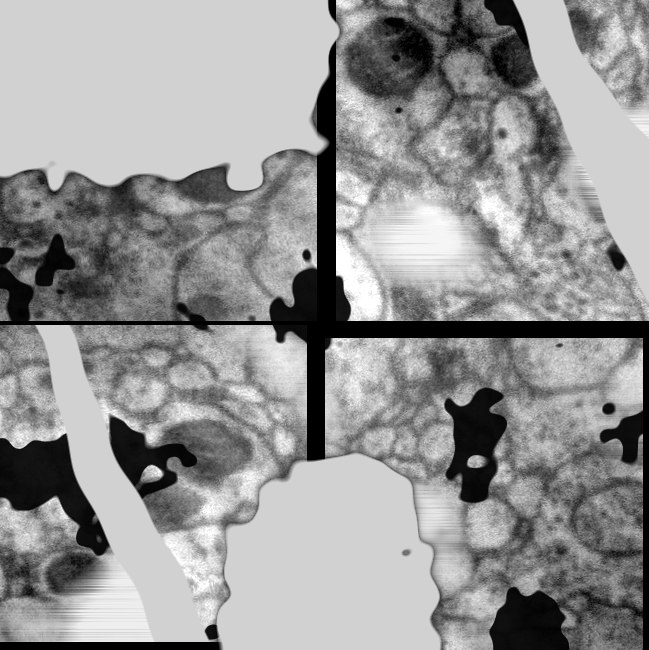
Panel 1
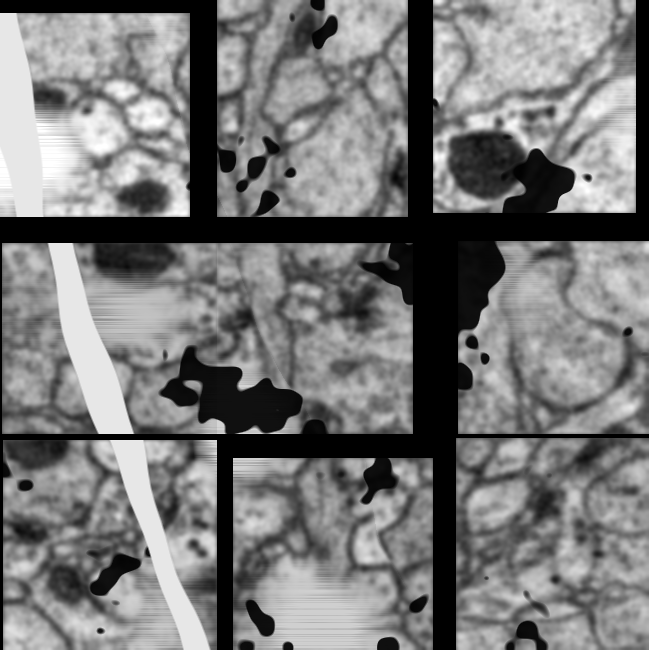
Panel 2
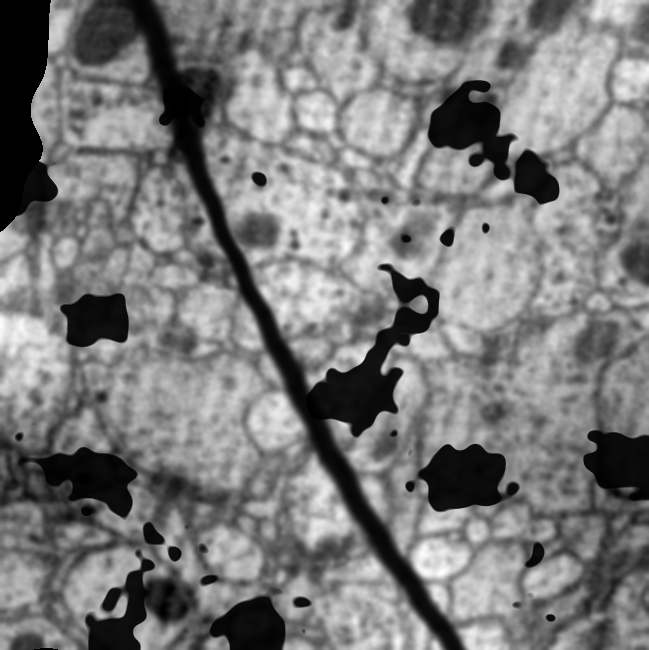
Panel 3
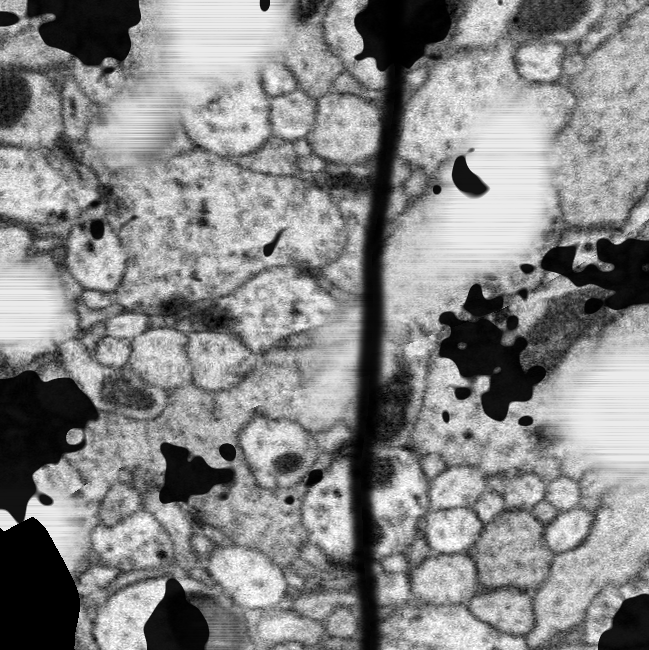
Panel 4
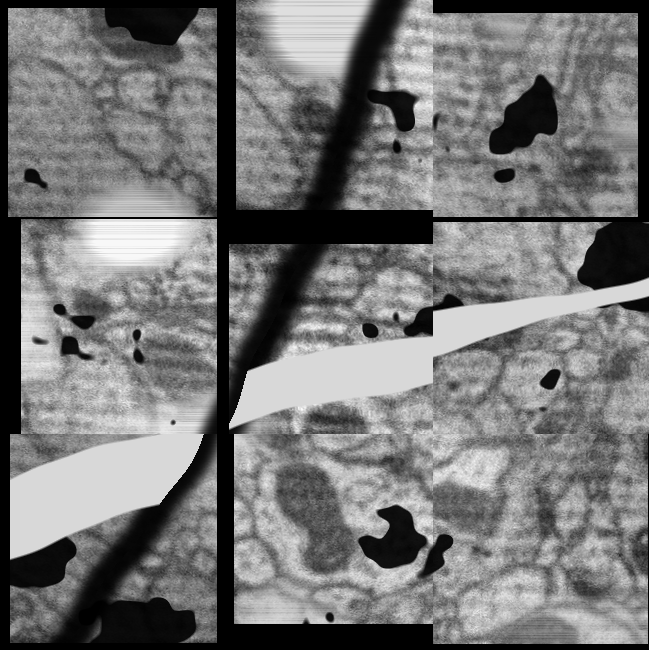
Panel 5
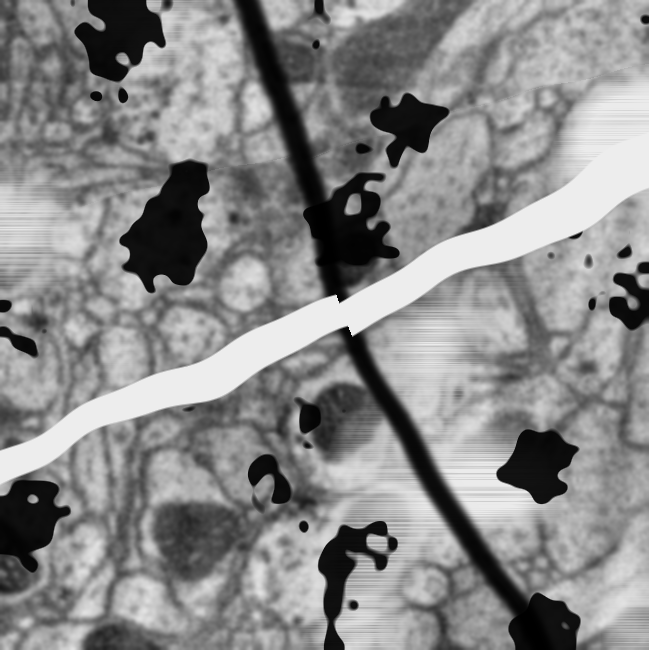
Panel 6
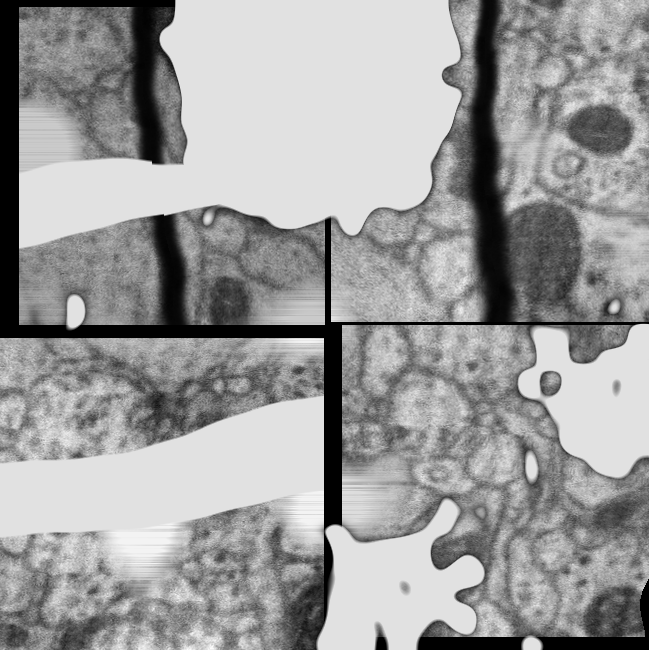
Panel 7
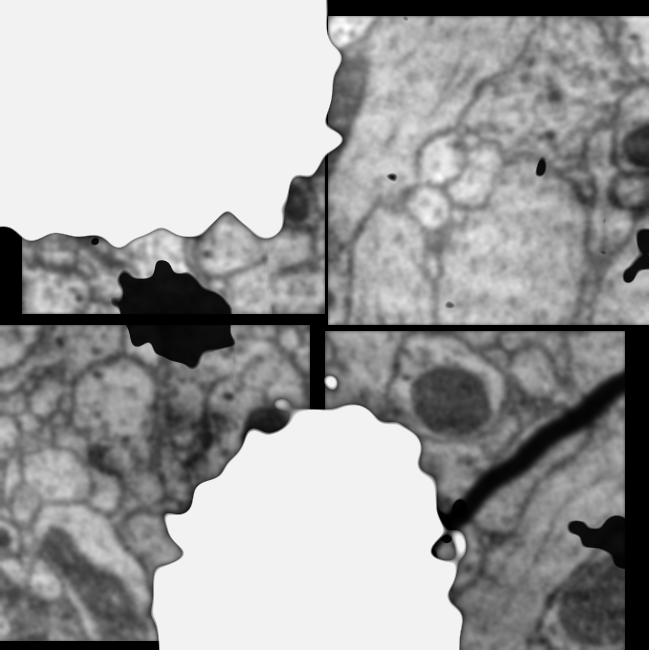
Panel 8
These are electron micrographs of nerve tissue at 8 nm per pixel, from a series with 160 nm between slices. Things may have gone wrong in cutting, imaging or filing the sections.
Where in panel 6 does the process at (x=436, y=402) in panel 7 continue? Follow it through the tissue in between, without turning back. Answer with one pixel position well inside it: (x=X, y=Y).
(x=197, y=337)

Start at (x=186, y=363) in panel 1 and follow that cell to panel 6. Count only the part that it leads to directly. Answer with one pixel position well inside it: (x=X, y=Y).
(x=259, y=103)

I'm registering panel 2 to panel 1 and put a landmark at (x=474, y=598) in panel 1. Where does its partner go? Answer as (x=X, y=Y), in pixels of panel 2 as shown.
(x=474, y=586)

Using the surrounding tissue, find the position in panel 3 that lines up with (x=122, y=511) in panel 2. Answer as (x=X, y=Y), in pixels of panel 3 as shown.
(x=269, y=473)

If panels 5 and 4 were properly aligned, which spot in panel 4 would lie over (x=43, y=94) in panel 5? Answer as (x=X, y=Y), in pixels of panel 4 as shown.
(x=630, y=71)

